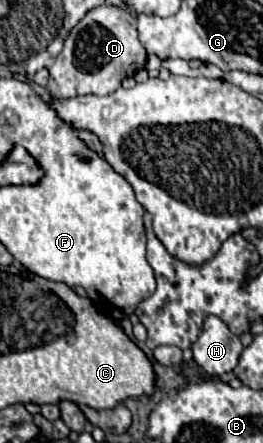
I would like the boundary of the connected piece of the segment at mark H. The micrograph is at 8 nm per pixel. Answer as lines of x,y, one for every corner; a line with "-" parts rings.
208,316
204,320
204,332
192,346
194,362
208,374
208,376
222,376
232,372
238,364
242,354
242,344
236,334
220,322
216,316

